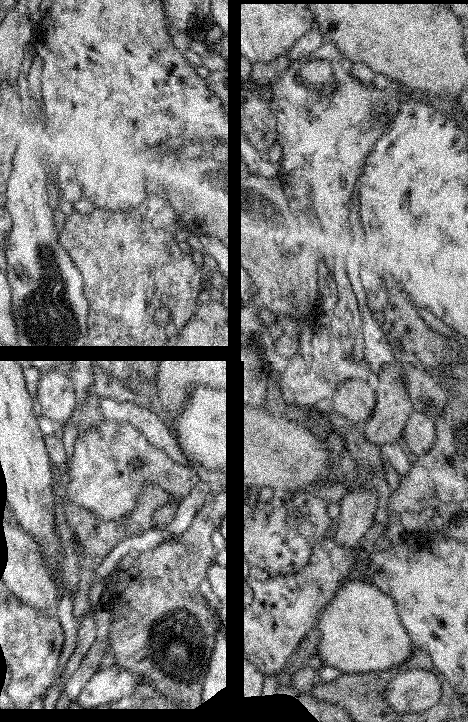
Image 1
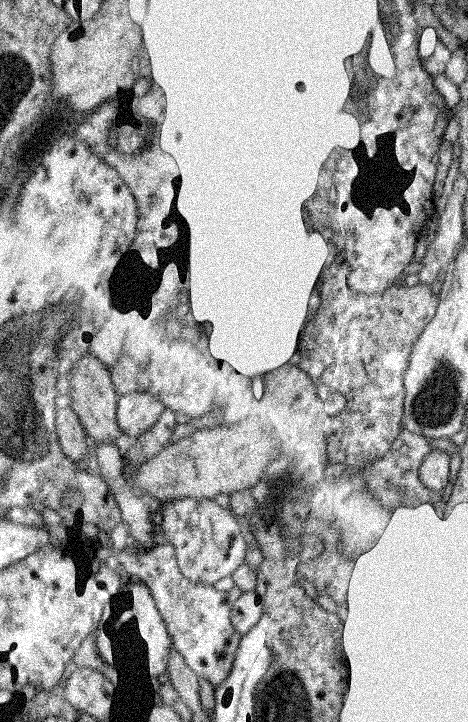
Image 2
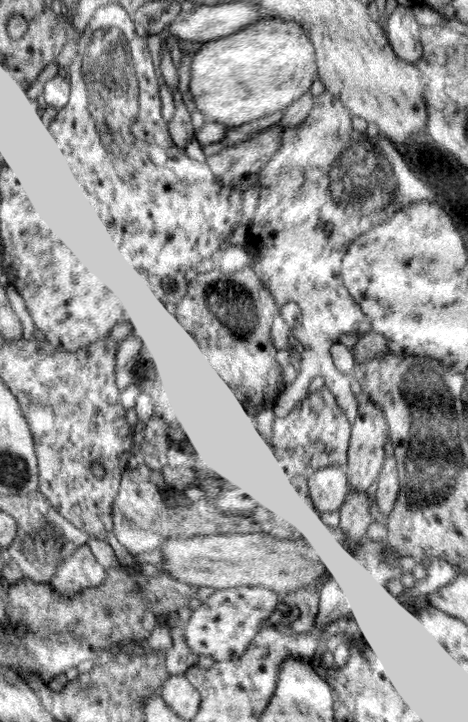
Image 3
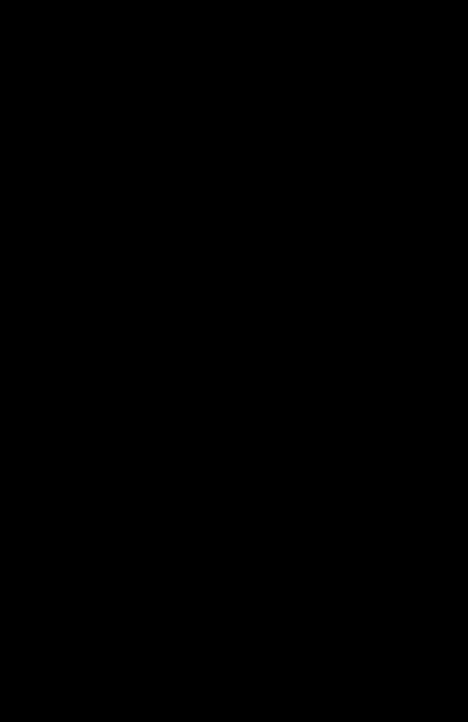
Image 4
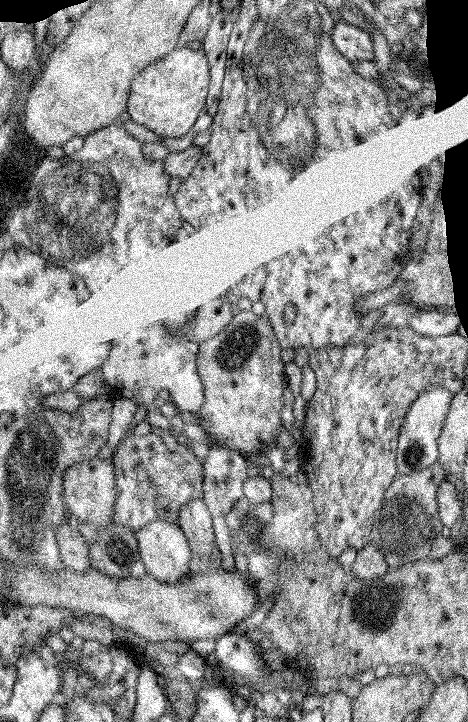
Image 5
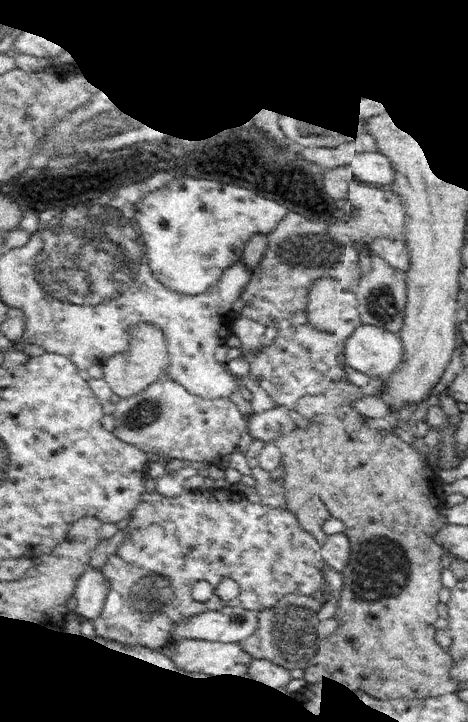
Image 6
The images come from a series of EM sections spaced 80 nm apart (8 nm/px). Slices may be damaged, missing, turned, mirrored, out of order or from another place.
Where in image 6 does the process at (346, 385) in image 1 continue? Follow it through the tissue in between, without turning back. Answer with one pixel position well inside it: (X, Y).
(371, 350)

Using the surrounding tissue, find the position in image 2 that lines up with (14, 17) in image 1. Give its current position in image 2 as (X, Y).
(466, 97)

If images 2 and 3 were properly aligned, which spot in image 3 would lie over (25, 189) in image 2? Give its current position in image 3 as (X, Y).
(463, 239)

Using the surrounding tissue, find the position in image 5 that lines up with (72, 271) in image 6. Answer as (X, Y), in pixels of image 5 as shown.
(91, 197)

